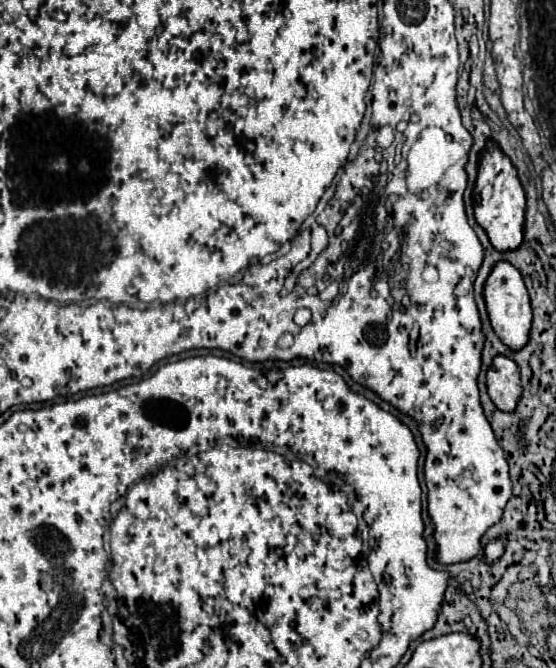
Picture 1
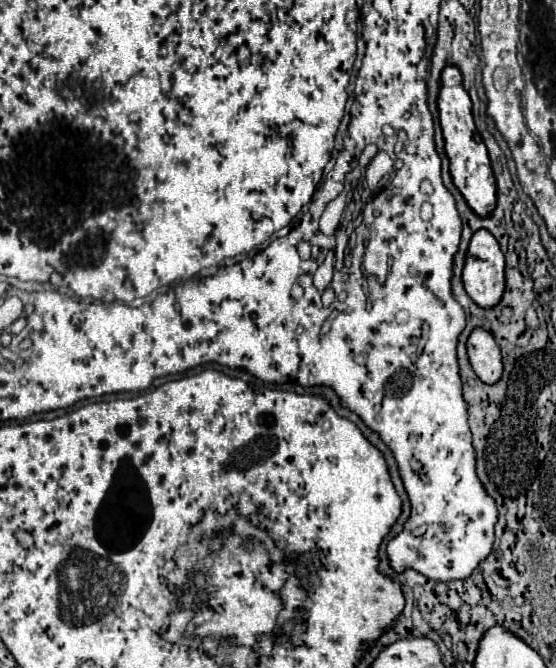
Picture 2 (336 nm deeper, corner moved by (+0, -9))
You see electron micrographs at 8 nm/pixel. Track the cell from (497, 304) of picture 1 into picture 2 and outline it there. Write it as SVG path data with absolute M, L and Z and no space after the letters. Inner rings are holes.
M479 230L471 238L463 268L463 284L469 298L481 308L495 308L503 298L505 256L487 230Z

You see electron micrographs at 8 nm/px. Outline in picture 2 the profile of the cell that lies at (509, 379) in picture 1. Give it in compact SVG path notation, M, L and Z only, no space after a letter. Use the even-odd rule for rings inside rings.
M477 328L467 340L467 354L475 374L485 384L495 384L501 380L501 374L503 374L501 350L489 332L485 332L483 328Z

